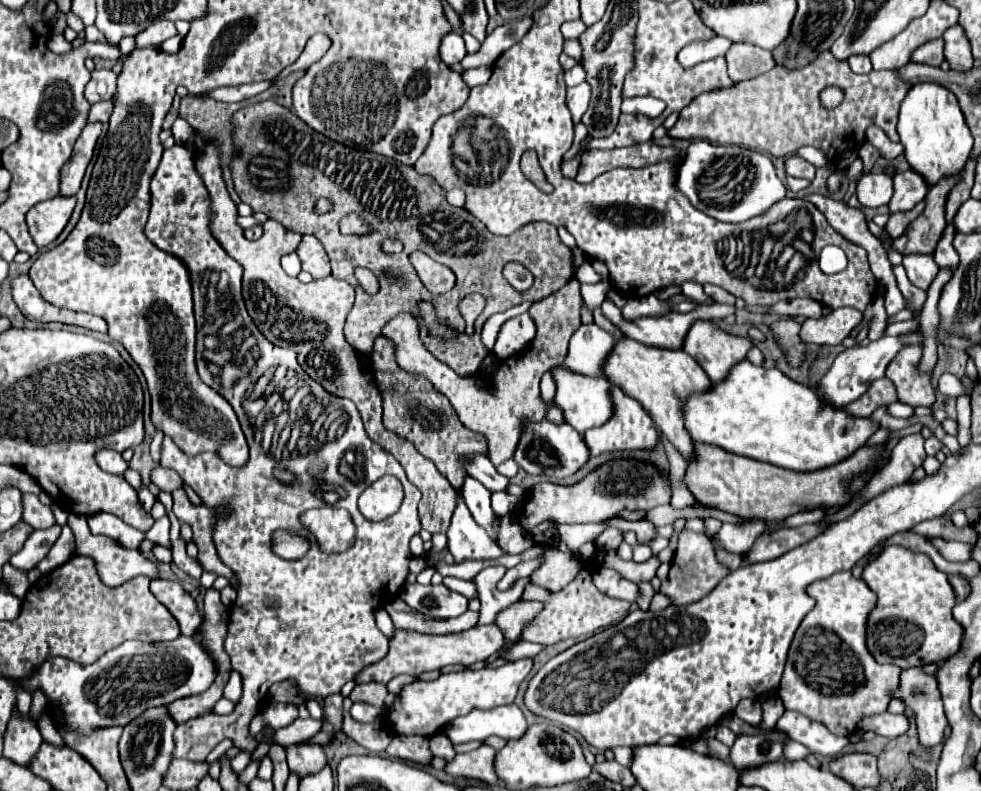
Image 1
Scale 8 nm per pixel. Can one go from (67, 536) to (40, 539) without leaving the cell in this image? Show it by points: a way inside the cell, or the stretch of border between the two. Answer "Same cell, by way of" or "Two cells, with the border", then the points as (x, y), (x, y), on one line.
Two cells, with the border (35, 567), (41, 560), (45, 559), (53, 544), (60, 538), (62, 527)

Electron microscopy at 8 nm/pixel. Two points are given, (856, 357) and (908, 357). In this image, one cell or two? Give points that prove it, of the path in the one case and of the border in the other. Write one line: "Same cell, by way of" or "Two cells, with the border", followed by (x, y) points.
Two cells, with the border (885, 376), (886, 369), (889, 367), (891, 360), (894, 360), (895, 356), (904, 347), (912, 345), (919, 345), (920, 347), (922, 347)

